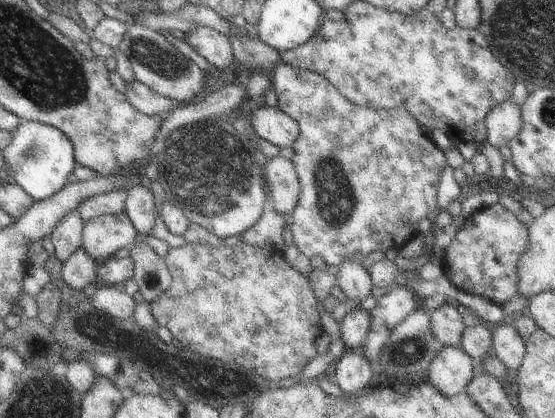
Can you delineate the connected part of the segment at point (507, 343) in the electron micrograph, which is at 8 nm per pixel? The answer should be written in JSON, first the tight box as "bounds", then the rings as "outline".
{"bounds":[491,324,526,370],"outline":[[[500,324],[491,327],[491,339],[496,357],[509,370],[518,370],[526,354],[525,341],[513,325]]]}

